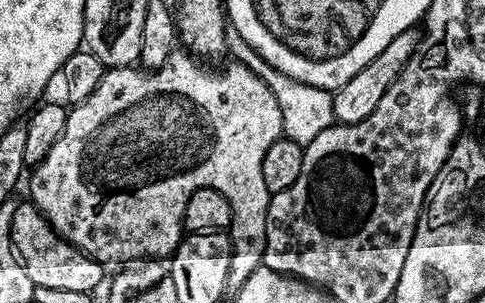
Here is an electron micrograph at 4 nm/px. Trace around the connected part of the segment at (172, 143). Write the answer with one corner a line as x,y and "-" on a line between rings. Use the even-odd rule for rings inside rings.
177,48
157,70
146,72
144,69
133,66
106,69
105,75
101,77
99,88
95,88
95,92
91,92
91,96
87,96
87,100
83,100
79,105
69,110
63,134
59,136
59,140
55,140
55,144
51,144
51,152
47,152
45,159
32,167
31,173
28,175
28,178
30,177
30,195
28,194
28,197
37,207
39,213
49,221
49,227
60,238
66,238
77,250
82,250
97,262
108,264
110,267
112,267
111,265
115,266
113,268
120,267
120,262
134,261
133,263
136,263
138,260
163,260
174,253
182,240
185,232
185,209
191,192
195,192
200,186
215,188
219,192
223,192
223,196
227,196
227,200
231,204
231,212
233,213
231,282
234,287
242,286
247,280
247,276
251,276
251,272
255,272
263,265
267,212
271,197
267,184
263,184
263,160
267,156
267,148
271,148
271,144
275,144
275,140
282,137
283,127
279,104
275,100
271,88
267,88
267,84
263,84
263,80
259,80
259,76
255,76
255,72
251,72
251,68
234,61
230,61
228,65
216,74
215,71
208,70
205,67
208,65
202,64
194,55
184,49

